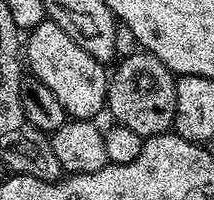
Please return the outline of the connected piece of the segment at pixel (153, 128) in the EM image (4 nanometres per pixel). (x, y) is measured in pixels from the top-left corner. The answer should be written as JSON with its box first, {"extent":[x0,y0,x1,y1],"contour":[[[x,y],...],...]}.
{"extent":[106,53,177,139],"contour":[[[139,53],[130,55],[116,71],[111,71],[106,110],[116,117],[113,119],[119,125],[134,128],[134,132],[145,139],[156,134],[167,134],[173,129],[177,75],[153,54]]]}

